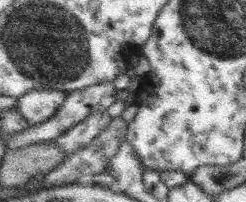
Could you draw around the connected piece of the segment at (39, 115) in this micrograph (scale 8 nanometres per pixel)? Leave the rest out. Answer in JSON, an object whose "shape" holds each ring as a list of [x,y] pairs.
{"shape":[[[29,90],[18,98],[18,112],[33,125],[46,122],[60,110],[68,92],[59,90]]]}

